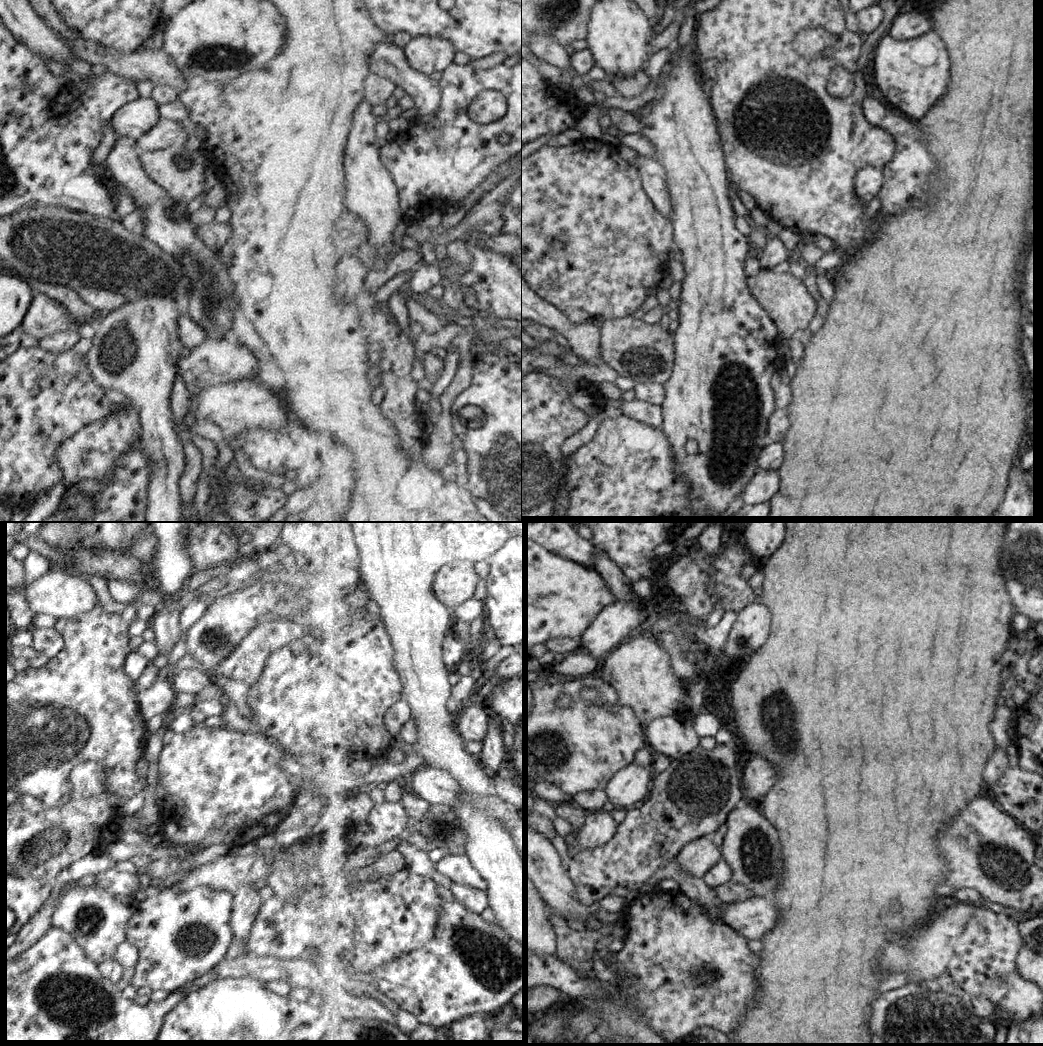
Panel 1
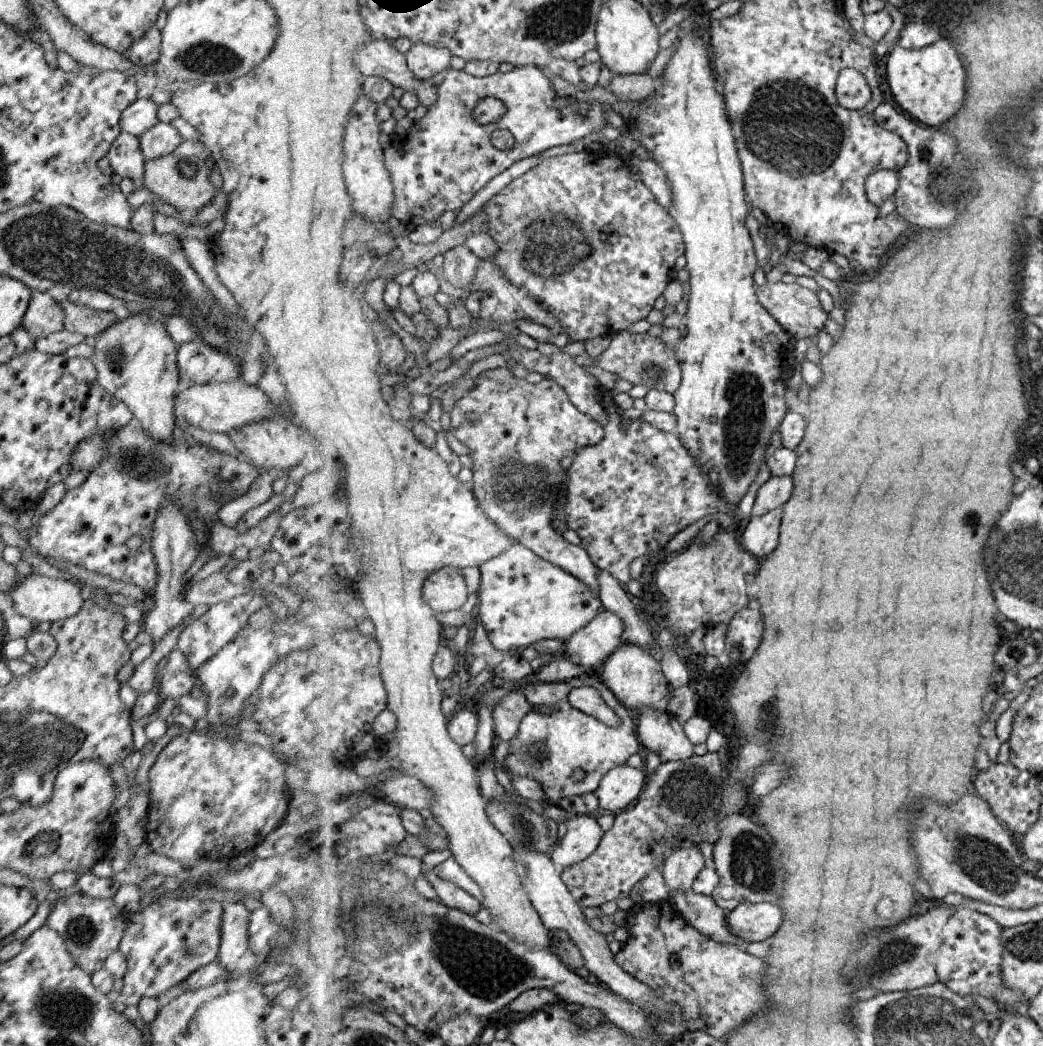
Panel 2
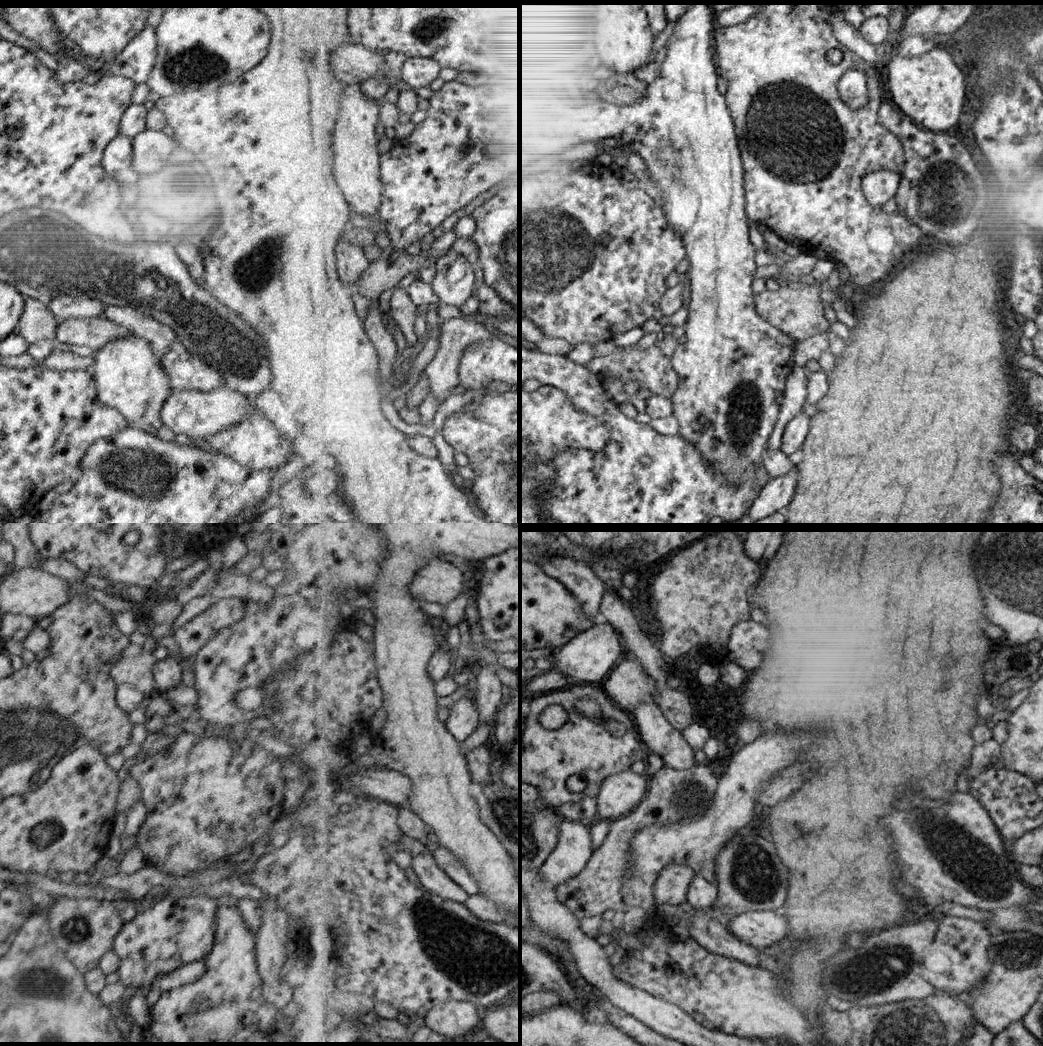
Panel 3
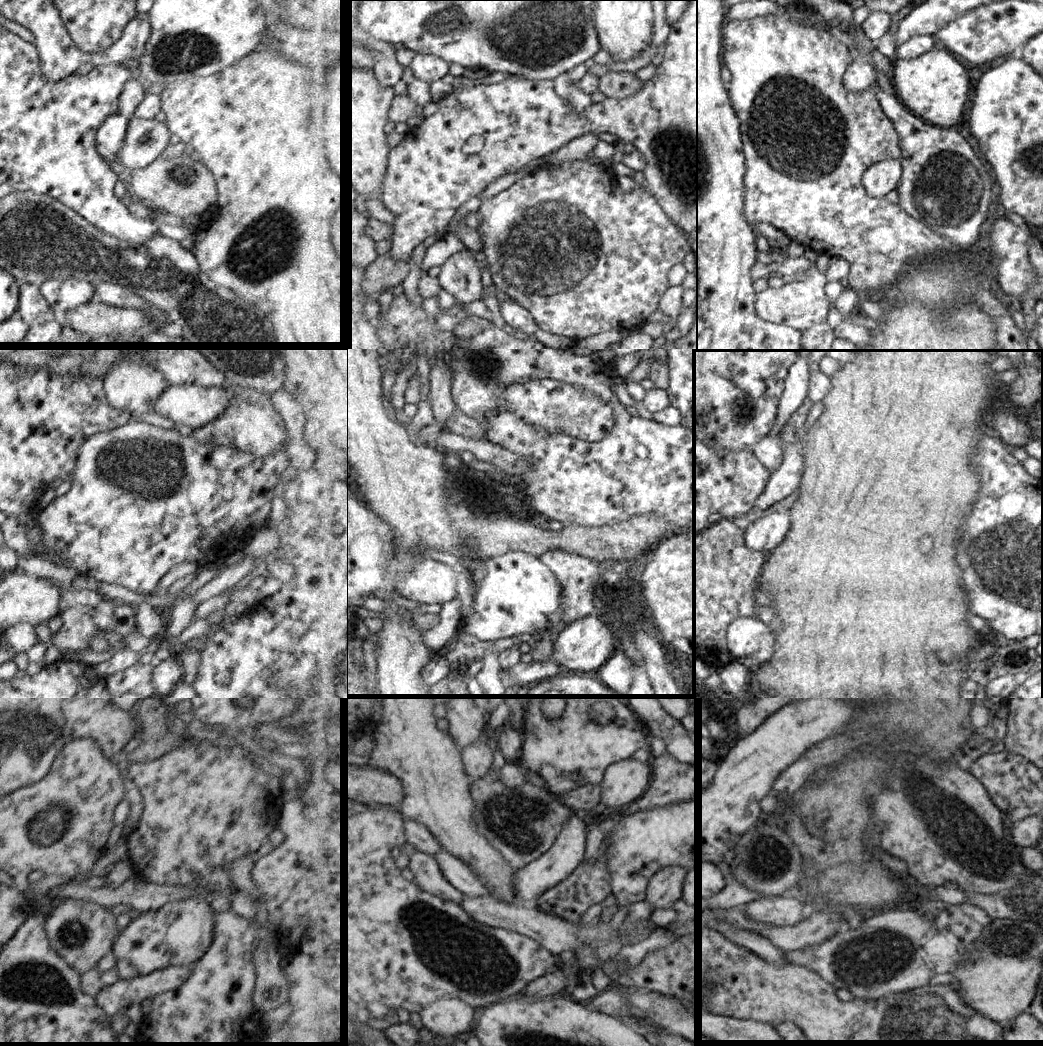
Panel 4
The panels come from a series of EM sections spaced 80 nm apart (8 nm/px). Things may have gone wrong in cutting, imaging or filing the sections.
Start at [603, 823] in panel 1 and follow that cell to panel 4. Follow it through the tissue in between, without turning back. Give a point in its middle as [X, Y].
[537, 879]

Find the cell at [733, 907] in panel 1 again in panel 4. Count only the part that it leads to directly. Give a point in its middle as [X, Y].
[776, 911]

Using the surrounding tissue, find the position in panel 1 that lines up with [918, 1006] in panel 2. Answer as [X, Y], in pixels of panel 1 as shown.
[924, 1003]

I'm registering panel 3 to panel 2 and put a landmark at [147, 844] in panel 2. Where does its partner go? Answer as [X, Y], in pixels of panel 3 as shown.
[143, 839]

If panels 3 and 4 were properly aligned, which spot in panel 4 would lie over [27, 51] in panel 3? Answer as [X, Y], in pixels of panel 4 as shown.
[24, 36]

